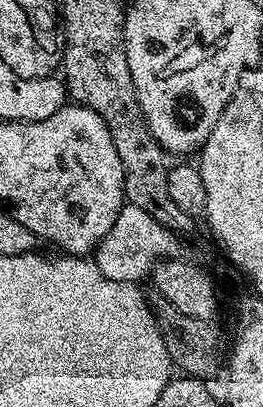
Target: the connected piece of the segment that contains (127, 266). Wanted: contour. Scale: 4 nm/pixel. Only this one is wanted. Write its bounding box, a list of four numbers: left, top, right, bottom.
[93,203,176,284]

